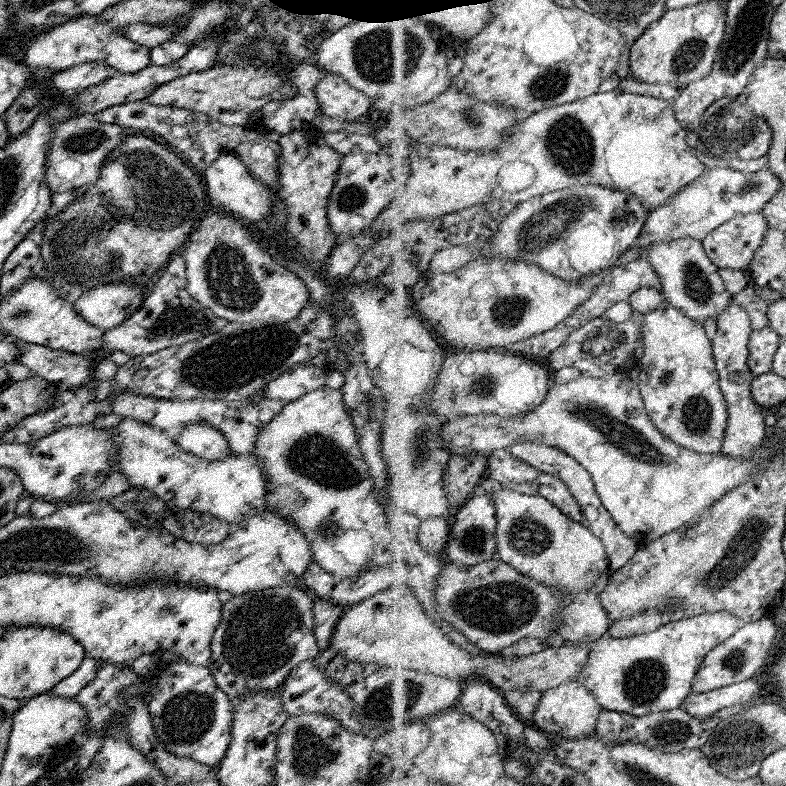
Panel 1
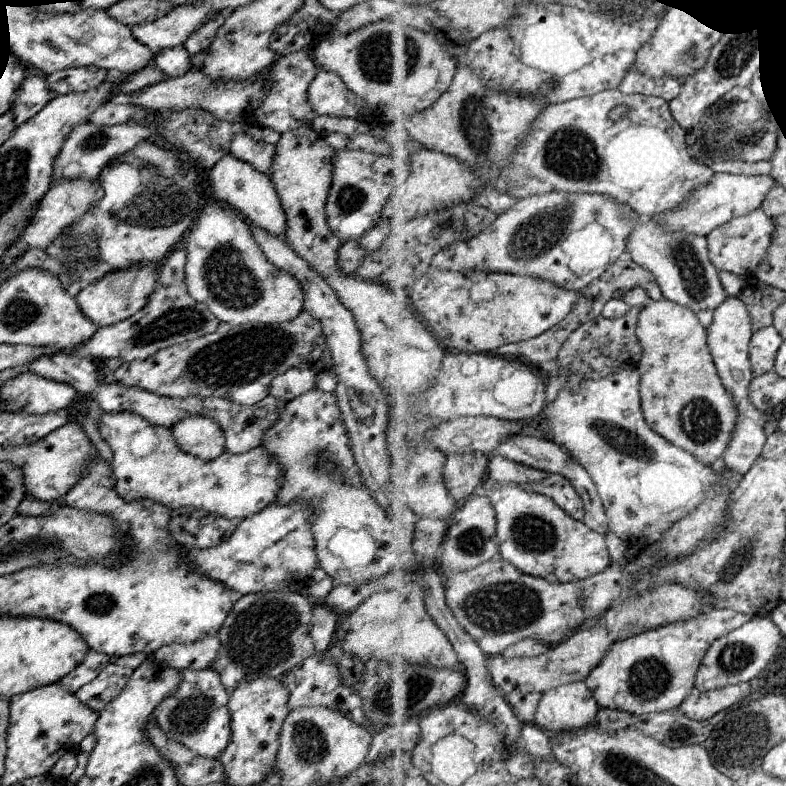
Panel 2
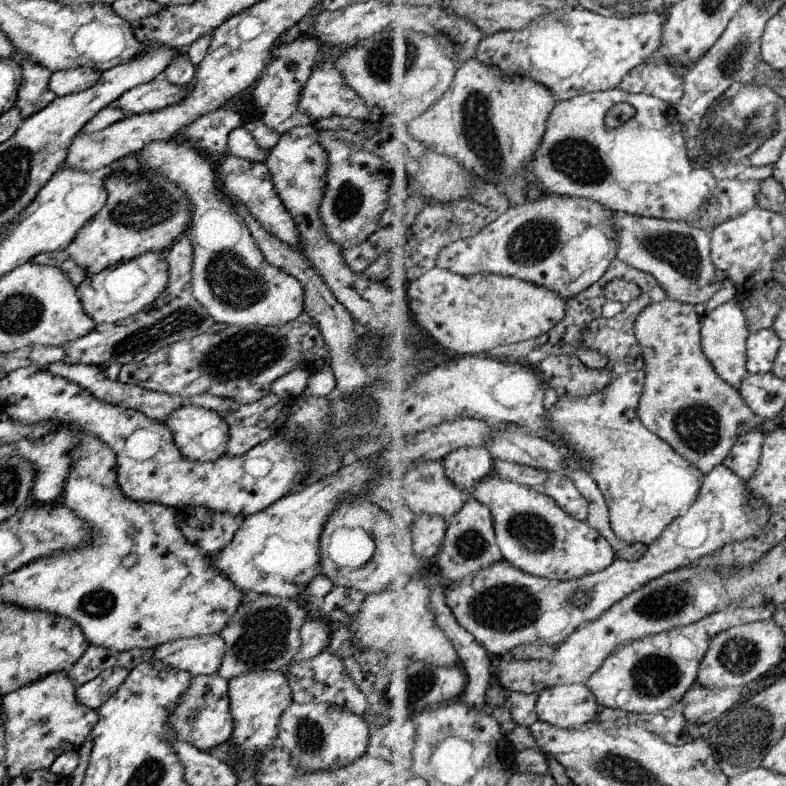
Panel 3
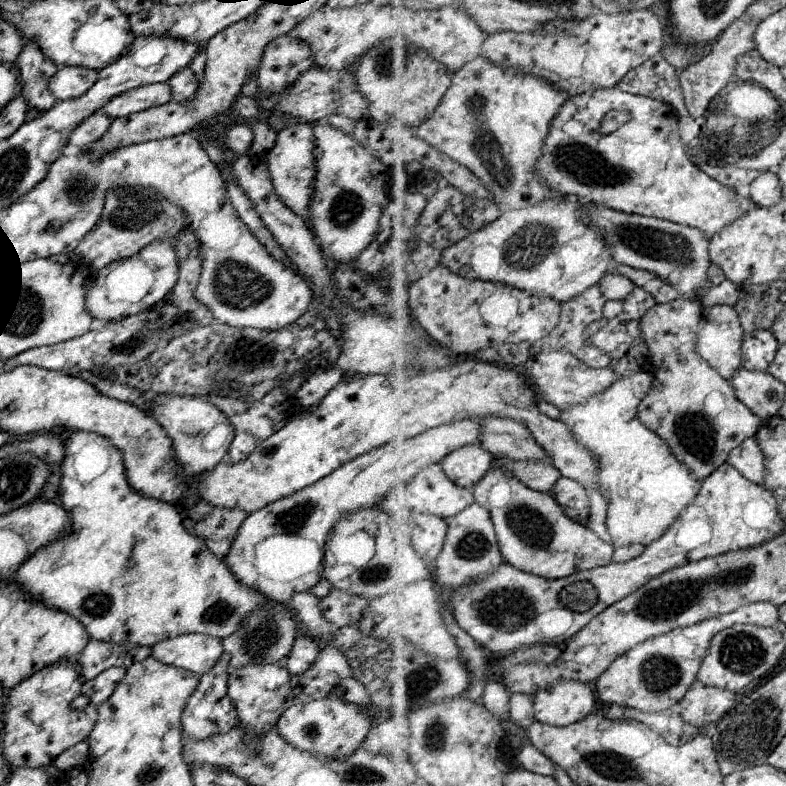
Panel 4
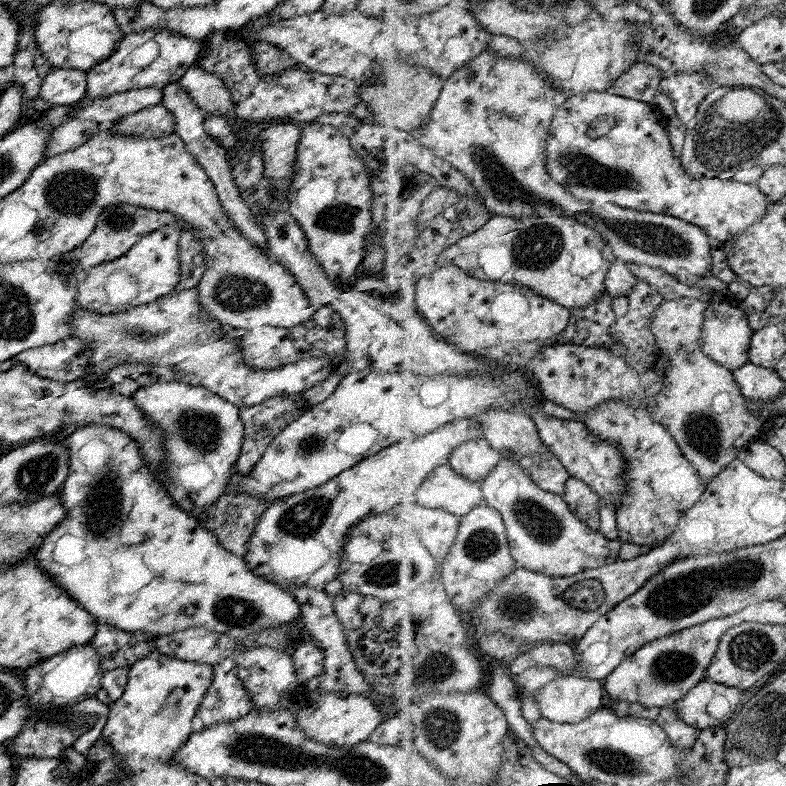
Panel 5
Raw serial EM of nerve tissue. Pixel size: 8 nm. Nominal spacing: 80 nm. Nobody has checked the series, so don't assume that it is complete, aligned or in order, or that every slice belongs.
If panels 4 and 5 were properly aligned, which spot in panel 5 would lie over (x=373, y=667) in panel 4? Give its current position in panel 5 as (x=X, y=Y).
(x=381, y=664)

